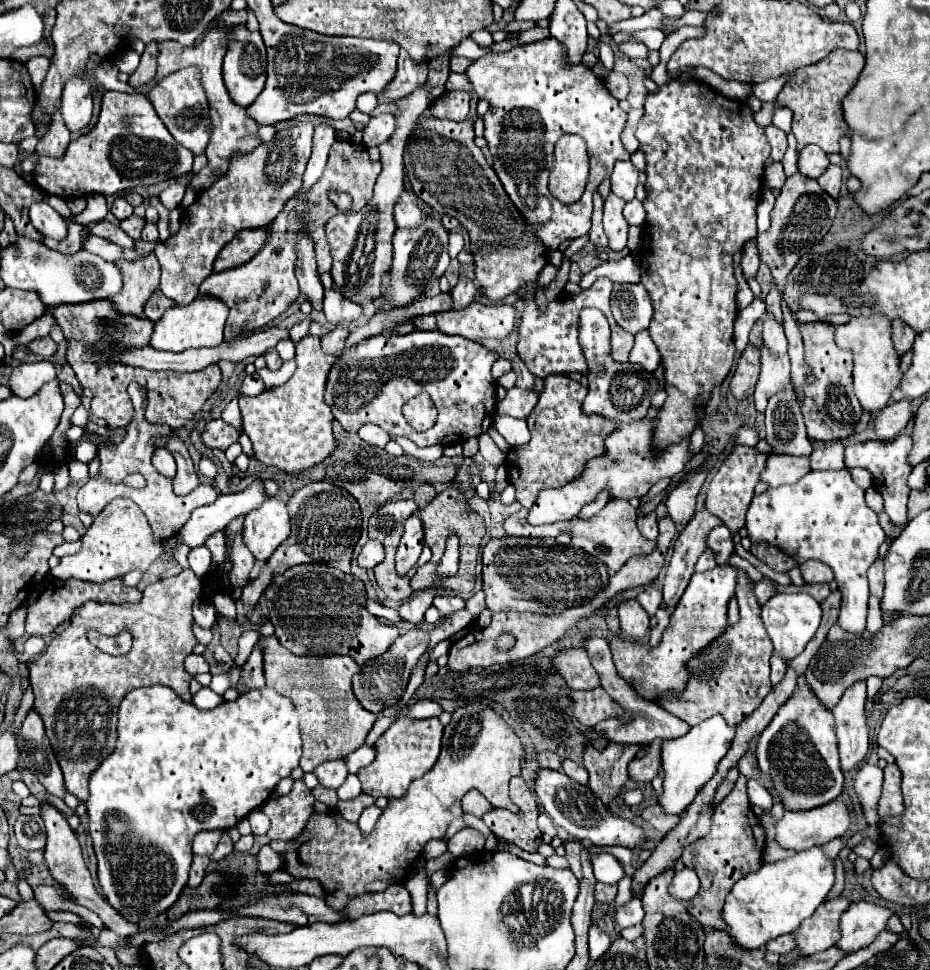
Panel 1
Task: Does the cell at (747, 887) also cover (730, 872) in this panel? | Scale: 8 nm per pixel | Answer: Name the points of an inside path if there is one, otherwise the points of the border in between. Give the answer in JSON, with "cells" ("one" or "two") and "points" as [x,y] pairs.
{"cells":"two","points":[[728,932],[729,926],[725,919],[723,919],[722,914],[727,895],[731,893],[737,881],[740,881],[745,875],[759,870],[764,863]]}

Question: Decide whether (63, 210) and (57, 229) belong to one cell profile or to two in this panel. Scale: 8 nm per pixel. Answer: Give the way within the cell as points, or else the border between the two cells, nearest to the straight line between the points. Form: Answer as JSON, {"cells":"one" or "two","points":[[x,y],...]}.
{"cells":"two","points":[[46,200],[46,202],[51,207],[53,207],[53,209],[57,211],[59,215],[61,215],[61,217],[64,217],[64,219]]}

